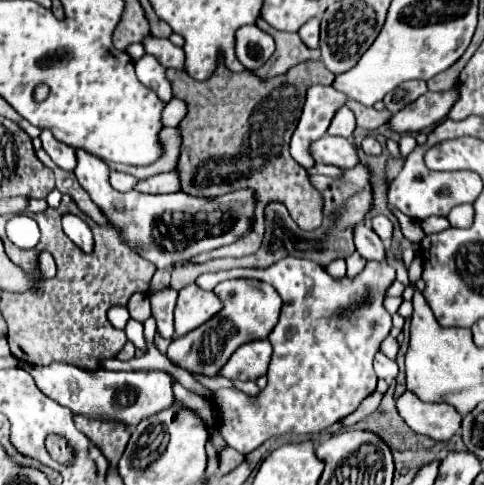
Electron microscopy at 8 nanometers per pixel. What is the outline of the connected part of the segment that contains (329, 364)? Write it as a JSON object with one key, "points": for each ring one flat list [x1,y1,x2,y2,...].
{"points":[[288,256,264,270,234,268,234,270,208,272,208,274,202,274,196,280,196,284,204,290,212,290,218,282,230,280,230,278,258,278,262,282,268,282,276,288,276,292,284,300,280,320,268,336,274,348,272,362,268,368,268,386,256,398,250,398,240,390,216,390,214,392,218,420,222,422,220,430,224,432,224,440,234,450,248,454,260,444,264,444,268,438,278,436,278,434,300,436,300,434,324,432,334,422,340,422,342,418,352,414,360,406,360,402,376,390,376,374,372,368,374,354,378,352,380,342,388,336,392,328,392,316,382,306,384,290,396,278,396,270,392,266,388,266,386,262,368,262,364,272,360,272,360,276,356,276,354,280,348,280,348,278,334,280,332,276,328,276,328,272,320,264,312,260]]}

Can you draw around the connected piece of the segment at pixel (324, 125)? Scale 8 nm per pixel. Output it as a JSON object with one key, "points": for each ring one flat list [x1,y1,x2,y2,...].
{"points":[[312,86,308,88,306,104,302,110,302,118,298,122,298,128,294,130,292,142,290,142,290,154,292,158,302,164,304,168,310,168,314,164,308,148,314,140,322,138,334,118,334,112,340,110,348,102,348,96,334,86]]}

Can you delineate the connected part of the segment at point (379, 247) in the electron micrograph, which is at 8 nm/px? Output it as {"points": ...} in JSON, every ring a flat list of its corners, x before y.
{"points":[[358,222,354,226,354,244,356,244,356,250,366,260,384,260,386,258,386,248,384,248,382,240,376,236,376,232,372,232,370,226,366,226,366,222]]}

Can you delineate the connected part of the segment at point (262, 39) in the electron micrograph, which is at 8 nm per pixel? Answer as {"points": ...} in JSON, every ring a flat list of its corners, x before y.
{"points":[[246,24,236,30,236,56,248,70,258,70,274,52,274,40,256,24]]}

